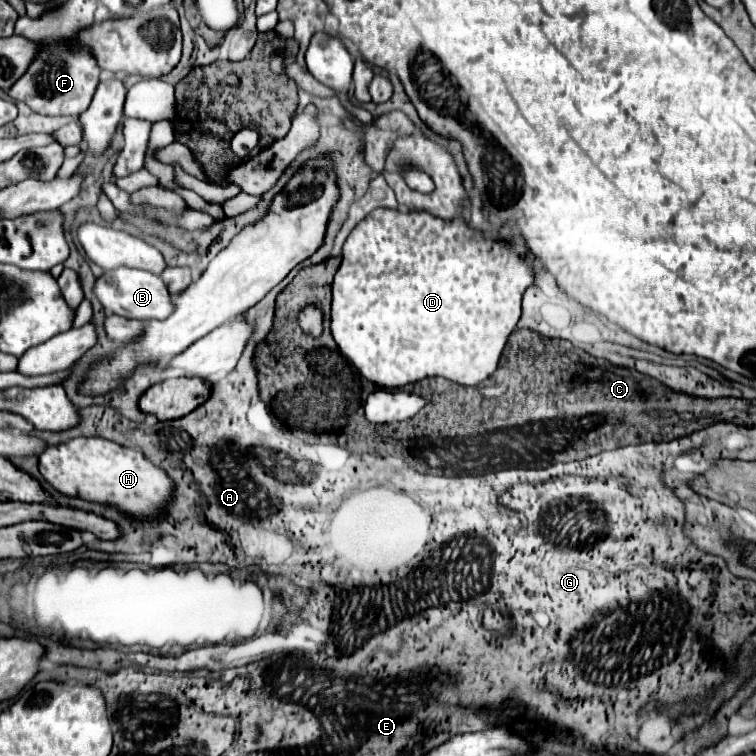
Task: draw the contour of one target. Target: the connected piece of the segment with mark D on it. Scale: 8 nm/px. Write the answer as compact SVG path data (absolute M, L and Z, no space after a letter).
M377 208L350 232L350 236L344 242L342 264L332 284L332 322L330 322L332 336L336 338L340 352L358 368L358 372L378 386L400 388L428 376L442 376L462 386L478 386L496 370L506 338L518 324L522 294L532 282L534 282L532 266L526 264L518 254L510 252L508 242L504 242L502 238L490 240L484 234L476 234L464 220L436 220L432 214L422 210L402 212L402 210L390 210L390 208Z

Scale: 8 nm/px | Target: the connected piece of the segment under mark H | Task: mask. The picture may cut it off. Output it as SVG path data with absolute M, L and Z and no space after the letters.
M78 436L56 446L48 446L46 452L40 454L40 474L64 494L92 502L108 502L138 518L152 518L160 514L172 492L168 476L160 472L160 468L154 468L140 450L124 448L98 436Z

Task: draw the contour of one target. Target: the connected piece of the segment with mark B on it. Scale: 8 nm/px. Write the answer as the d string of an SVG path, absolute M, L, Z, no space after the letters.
M126 266L106 270L102 278L96 278L92 292L100 300L106 312L126 316L126 318L138 318L142 322L152 318L164 320L166 316L170 316L170 310L174 310L170 304L170 294L160 276L154 276L144 270L132 270Z

